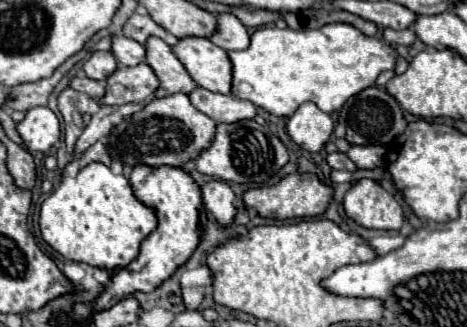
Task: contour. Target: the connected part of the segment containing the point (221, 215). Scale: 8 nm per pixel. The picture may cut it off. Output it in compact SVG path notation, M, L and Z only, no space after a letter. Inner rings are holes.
M210 181L202 185L202 203L210 217L216 219L218 225L228 227L236 217L234 207L234 193L224 181Z

